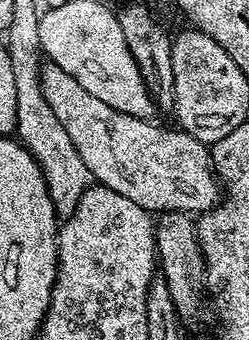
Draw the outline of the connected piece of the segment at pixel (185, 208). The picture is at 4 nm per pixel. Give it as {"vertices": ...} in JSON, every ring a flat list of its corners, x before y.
{"vertices":[[52,63,41,66,42,90,44,99,48,99,48,107,56,114,56,119,68,131,68,137,72,139,72,145,76,151,80,151,80,159,84,159,84,167,88,167,91,178,97,184,108,187,120,195,132,199,139,207,144,207,151,215,167,213,189,213,201,215,214,208,220,200,220,182,210,163,210,149,204,142,200,142,192,135,179,127,173,129,161,129,153,125,153,120,145,117,133,117,116,111,116,107,108,107,96,95,84,91,68,71,60,71]]}

